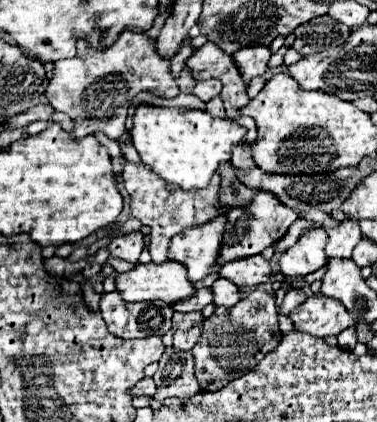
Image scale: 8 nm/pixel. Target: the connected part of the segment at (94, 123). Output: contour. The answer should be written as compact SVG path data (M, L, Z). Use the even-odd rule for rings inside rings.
M125 31L107 51L93 49L85 41L79 41L77 55L57 61L53 73L45 97L55 111L67 113L81 125L79 131L75 131L75 137L87 137L99 131L117 141L125 133L125 107L129 107L125 103L129 103L139 91L151 91L157 97L175 97L179 93L169 71L169 61L157 55L155 41L145 33Z

